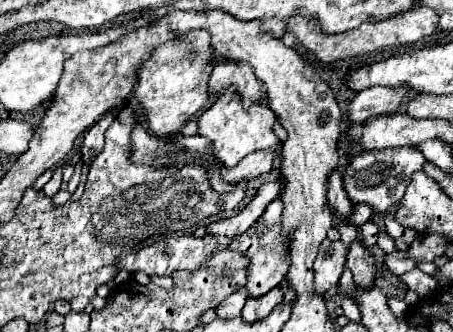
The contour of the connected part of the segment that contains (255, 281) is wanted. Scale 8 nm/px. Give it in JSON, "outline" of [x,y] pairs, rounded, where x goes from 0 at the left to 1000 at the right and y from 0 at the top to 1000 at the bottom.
{"outline":[[[607,596],[581,639],[581,651],[550,687],[541,705],[528,705],[523,717],[510,717],[514,735],[506,735],[510,753],[528,753],[532,765],[554,777],[550,795],[550,843],[545,843],[545,873],[550,892],[581,892],[585,880],[611,867],[625,843],[629,825],[638,819],[638,741],[629,741],[629,705],[620,705],[620,639],[625,639],[625,608],[620,596]]]}

